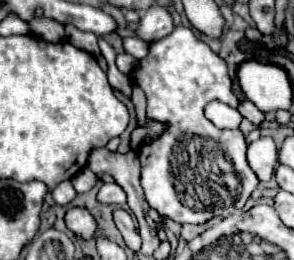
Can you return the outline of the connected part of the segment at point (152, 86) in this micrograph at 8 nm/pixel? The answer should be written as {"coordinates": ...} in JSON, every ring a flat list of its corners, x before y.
{"coordinates":[[177,26,167,38,161,38,149,46,149,54,139,60,137,68,131,72,131,78,147,96,147,118,169,124,169,130,159,140,137,150,141,160,141,186,149,206,179,224,205,224,213,216,225,218,241,210,259,184,255,172,245,160,245,136,241,130,221,130,203,116,203,108,211,100,223,100,229,106,237,106,239,102,231,90,227,64,205,42,195,38,191,28]]}

